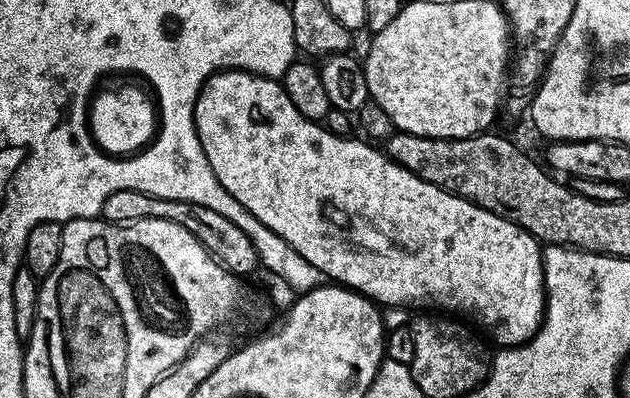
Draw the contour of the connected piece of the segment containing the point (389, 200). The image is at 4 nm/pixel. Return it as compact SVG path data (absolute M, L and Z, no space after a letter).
M231 70L228 72L216 72L206 85L200 90L198 101L194 107L194 125L200 138L200 146L204 146L204 154L208 158L208 166L216 174L220 186L244 206L268 230L280 234L288 246L292 246L316 270L322 272L323 277L337 282L347 288L353 288L355 292L370 297L379 305L391 304L394 308L422 308L426 310L437 310L439 313L453 314L455 317L467 316L474 324L479 324L492 339L495 345L504 348L516 348L519 344L526 344L538 333L538 327L542 324L542 318L546 314L546 283L544 282L544 266L542 265L543 245L532 234L525 232L520 226L476 206L459 196L453 196L442 188L432 186L416 174L412 174L404 166L391 160L381 147L367 142L365 139L350 140L349 135L337 136L330 132L319 121L304 118L296 106L292 106L292 98L282 89L277 79L269 76L257 76L254 72Z

